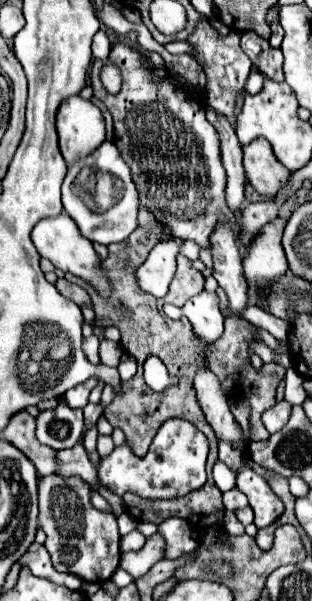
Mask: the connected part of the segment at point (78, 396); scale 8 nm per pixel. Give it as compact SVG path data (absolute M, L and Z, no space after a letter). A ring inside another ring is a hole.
M90 378L90 380L86 380L86 382L82 382L82 384L74 386L74 388L70 388L64 395L68 405L71 408L84 408L84 406L88 404L88 394L90 394L90 390L92 390L96 384L98 384L98 378Z

